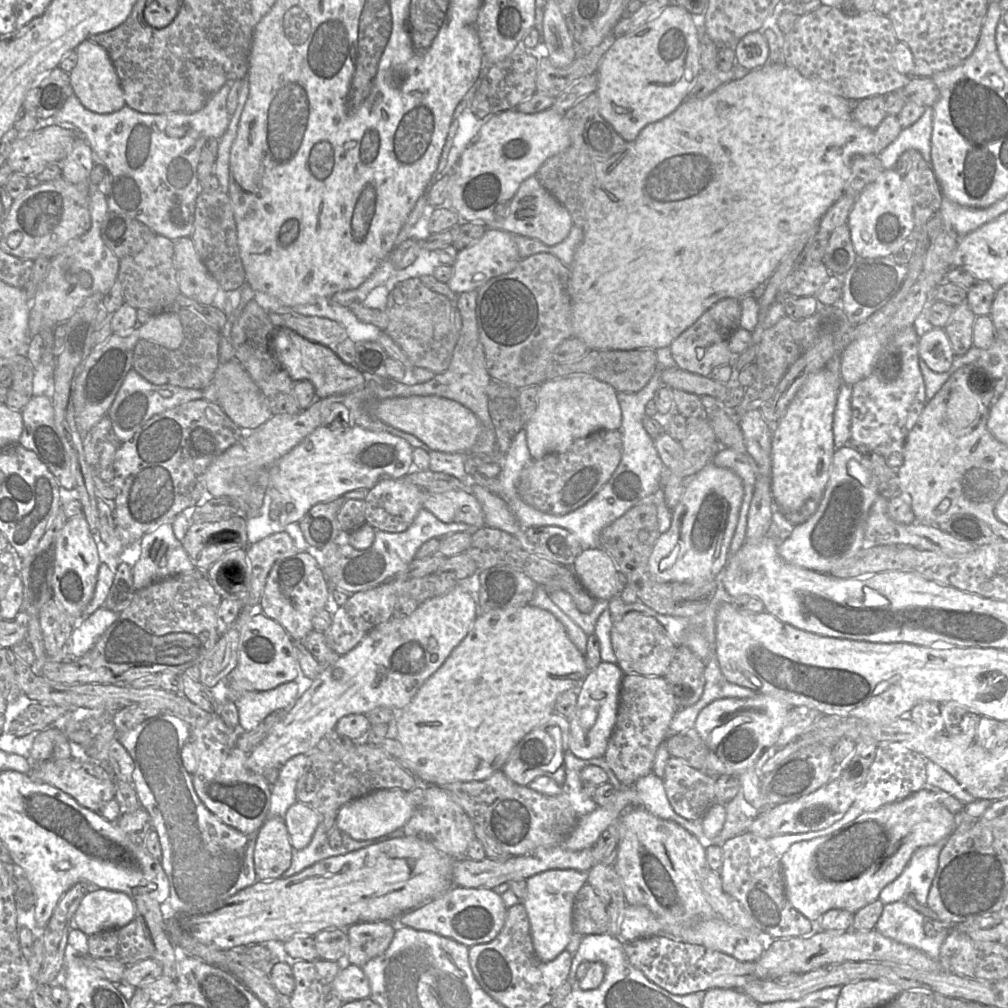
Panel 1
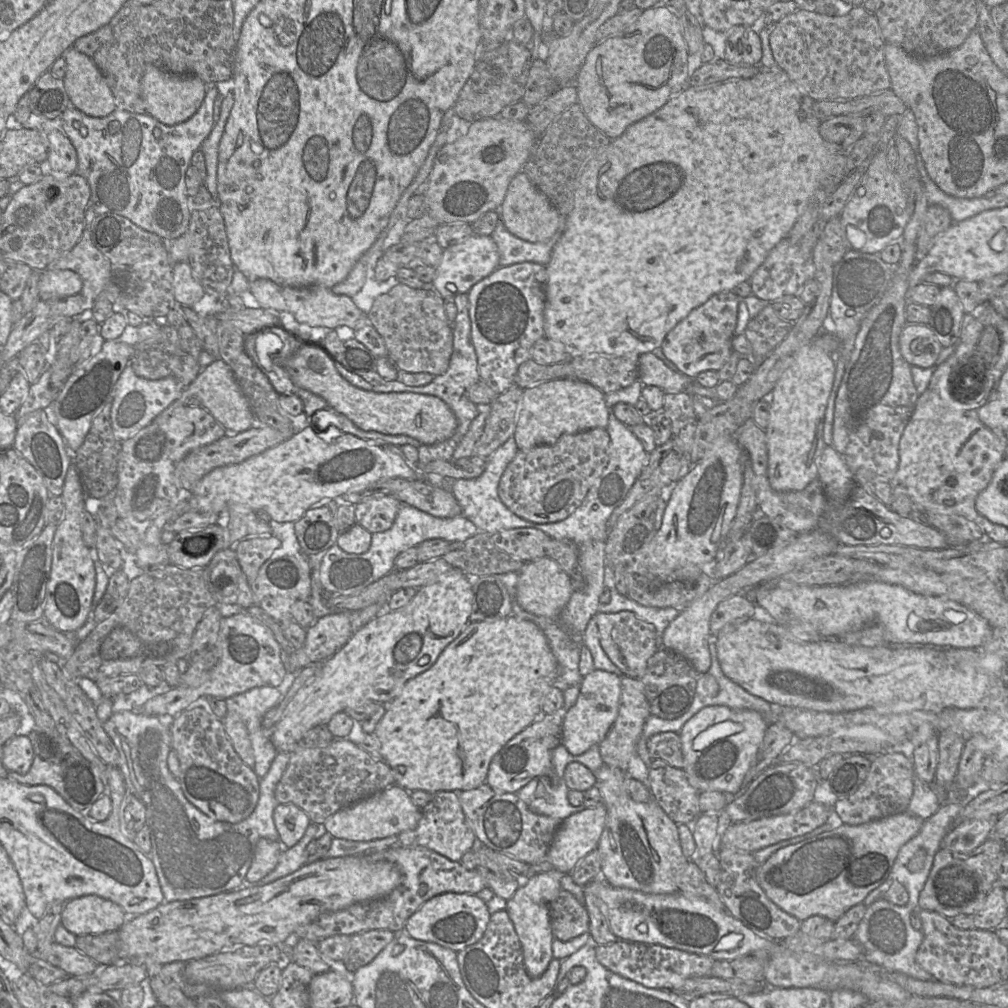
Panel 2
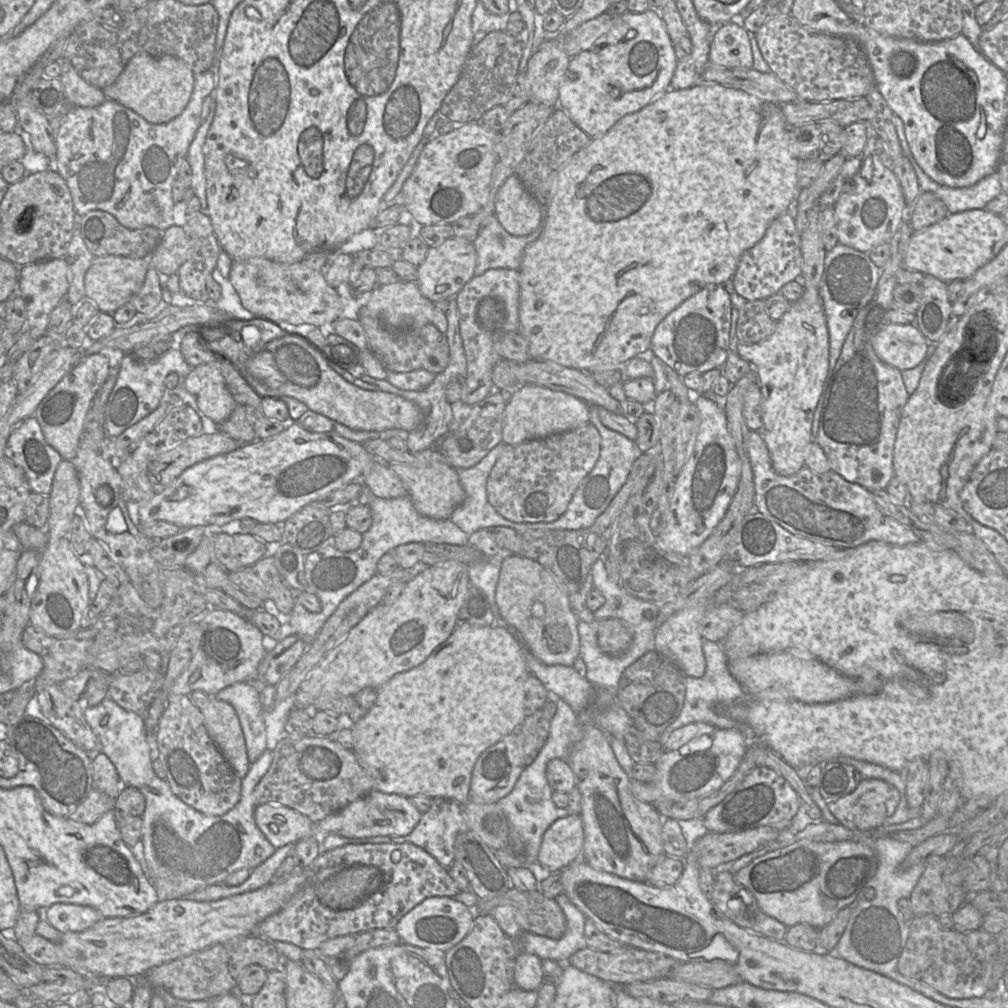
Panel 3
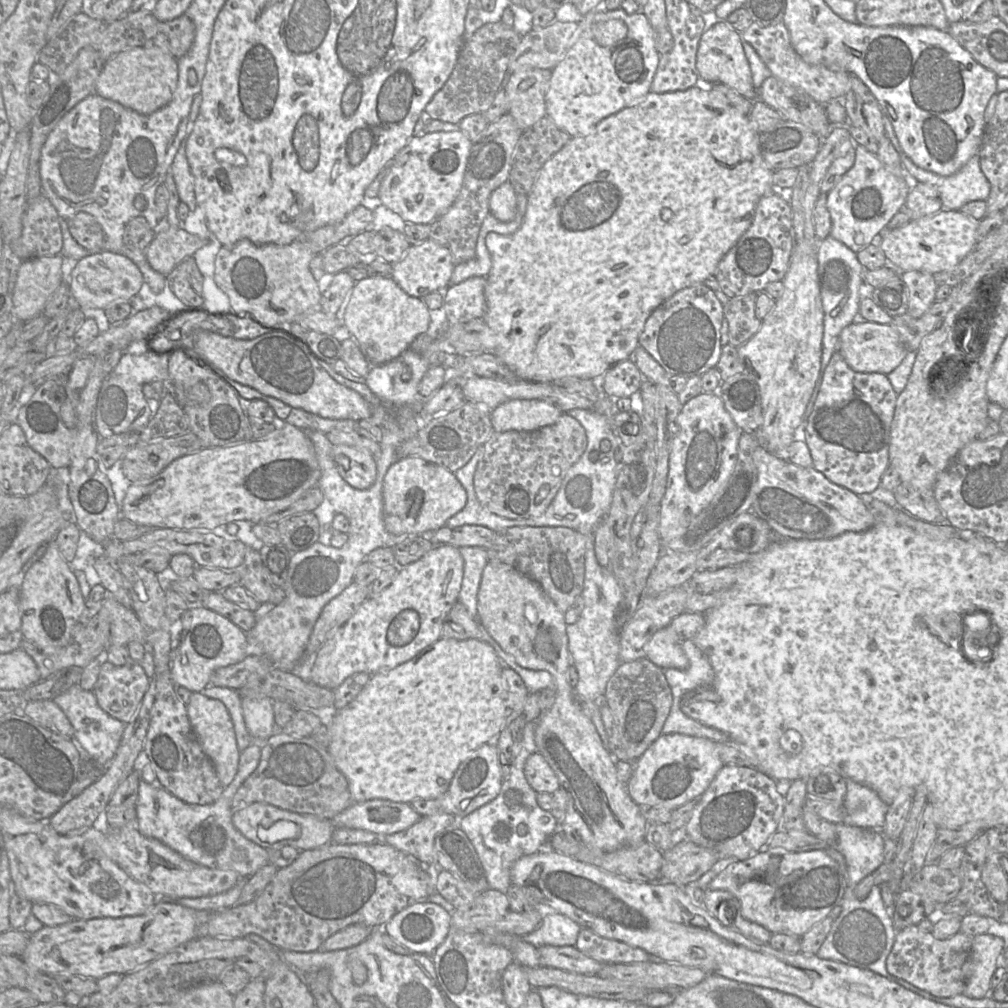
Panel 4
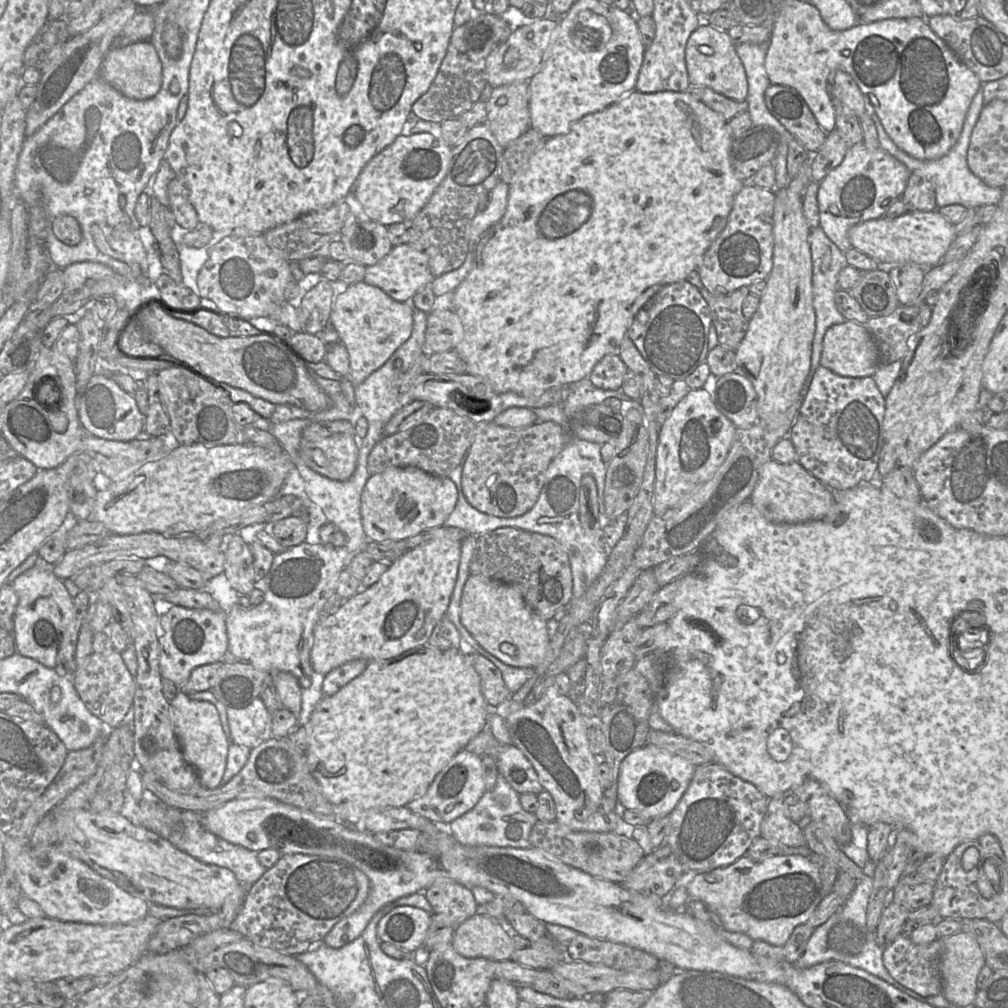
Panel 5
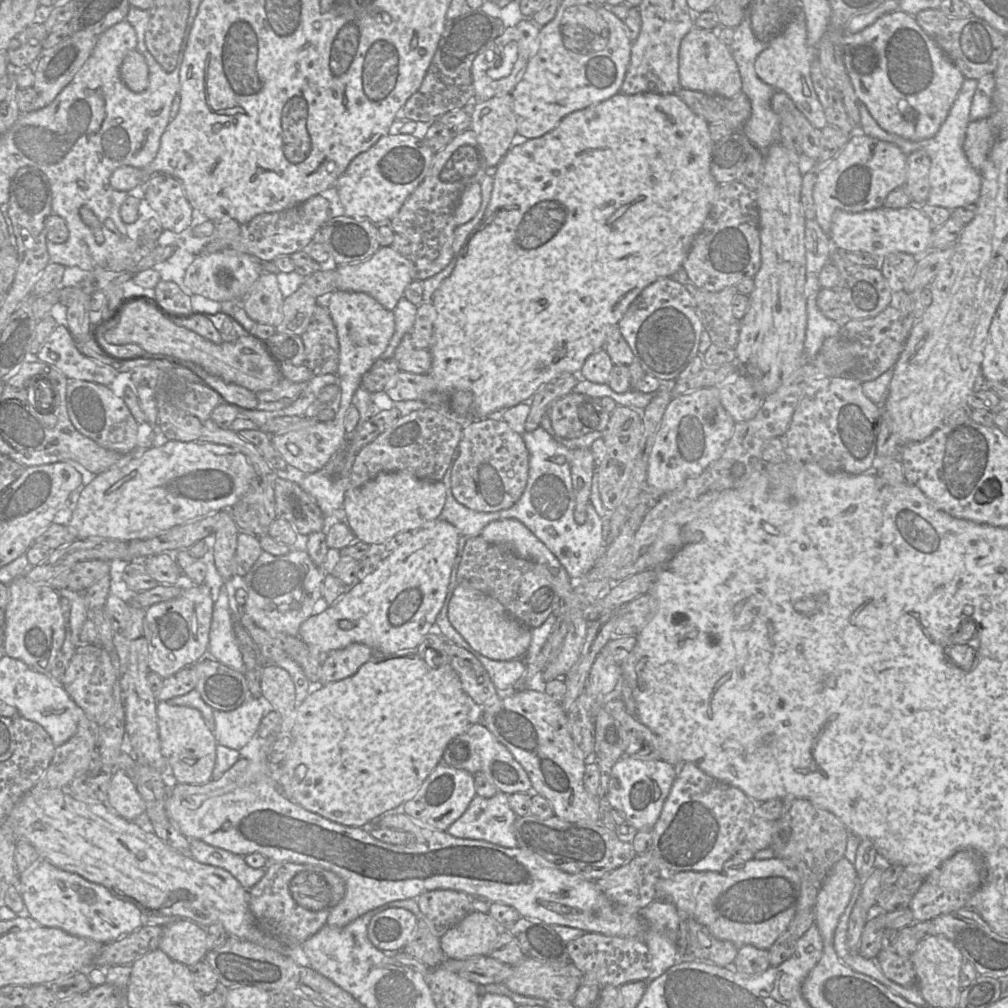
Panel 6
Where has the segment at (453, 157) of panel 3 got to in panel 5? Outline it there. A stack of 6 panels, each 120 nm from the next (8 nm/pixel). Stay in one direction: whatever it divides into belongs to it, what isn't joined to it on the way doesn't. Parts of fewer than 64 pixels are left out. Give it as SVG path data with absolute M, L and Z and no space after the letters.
M430 133L398 136L362 169L351 190L371 221L384 226L411 221L447 174L452 147Z

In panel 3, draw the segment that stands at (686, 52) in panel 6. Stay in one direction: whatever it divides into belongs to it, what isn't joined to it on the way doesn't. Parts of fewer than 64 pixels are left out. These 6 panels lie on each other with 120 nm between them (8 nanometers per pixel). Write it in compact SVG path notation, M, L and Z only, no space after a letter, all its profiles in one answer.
M733 21L723 23L710 40L709 64L727 68L752 68L747 30Z

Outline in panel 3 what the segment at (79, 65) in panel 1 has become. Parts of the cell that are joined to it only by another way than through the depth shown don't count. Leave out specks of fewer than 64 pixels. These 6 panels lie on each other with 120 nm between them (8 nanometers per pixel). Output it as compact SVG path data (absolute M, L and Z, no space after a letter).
M65 58L56 60L61 65L60 80L66 99L73 106L92 108L101 105L107 98L103 91L87 83Z

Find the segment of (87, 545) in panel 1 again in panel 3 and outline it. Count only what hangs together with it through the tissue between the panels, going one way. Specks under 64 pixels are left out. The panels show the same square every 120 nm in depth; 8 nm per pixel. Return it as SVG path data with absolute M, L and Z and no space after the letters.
M62 460L55 471L49 494L50 513L46 526L48 543L40 555L38 584L31 600L29 615L30 625L56 638L66 638L78 632L90 604L86 566L72 549L69 540L79 496L76 468L72 461Z

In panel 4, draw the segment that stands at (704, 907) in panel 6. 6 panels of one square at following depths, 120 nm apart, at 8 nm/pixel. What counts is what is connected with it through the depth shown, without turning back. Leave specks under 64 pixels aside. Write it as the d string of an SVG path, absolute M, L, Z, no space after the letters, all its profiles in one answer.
M771 848L730 864L709 882L707 889L733 894L739 902L741 915L772 934L801 937L826 918L834 907L841 905L848 879L844 857L836 849L790 852Z

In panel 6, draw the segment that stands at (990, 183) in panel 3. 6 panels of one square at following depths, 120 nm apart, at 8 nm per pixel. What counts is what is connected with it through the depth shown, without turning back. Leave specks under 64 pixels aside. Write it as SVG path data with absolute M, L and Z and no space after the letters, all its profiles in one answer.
M965 78L946 119L936 135L920 141L906 140L898 135L884 131L873 119L867 108L862 103L859 104L860 133L871 138L895 144L906 156L912 152L921 151L929 157L930 189L926 204L953 210L975 204L980 196L980 173L970 165L963 148L967 127L970 122L970 107L976 88L977 80Z

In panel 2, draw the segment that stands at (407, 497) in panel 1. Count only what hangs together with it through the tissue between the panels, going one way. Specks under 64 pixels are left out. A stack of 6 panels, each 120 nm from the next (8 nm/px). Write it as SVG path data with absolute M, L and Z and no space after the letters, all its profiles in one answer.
M393 495L373 496L355 505L356 524L371 534L391 528L402 504Z

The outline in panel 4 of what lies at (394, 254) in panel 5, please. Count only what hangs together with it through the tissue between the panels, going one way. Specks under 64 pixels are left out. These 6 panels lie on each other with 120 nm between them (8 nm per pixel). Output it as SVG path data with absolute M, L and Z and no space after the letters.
M431 240L411 245L403 258L392 265L391 278L408 295L420 299L444 291L456 266L450 251Z

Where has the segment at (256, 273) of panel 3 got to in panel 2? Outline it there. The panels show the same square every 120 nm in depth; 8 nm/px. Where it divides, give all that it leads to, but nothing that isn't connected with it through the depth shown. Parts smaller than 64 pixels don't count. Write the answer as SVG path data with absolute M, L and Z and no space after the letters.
M259 278L249 281L249 291L261 305L260 308L289 312L298 322L311 327L335 329L338 326L346 325L358 330L365 325L371 325L367 313L361 311L350 296L334 294L330 288L324 286L282 286L271 280Z

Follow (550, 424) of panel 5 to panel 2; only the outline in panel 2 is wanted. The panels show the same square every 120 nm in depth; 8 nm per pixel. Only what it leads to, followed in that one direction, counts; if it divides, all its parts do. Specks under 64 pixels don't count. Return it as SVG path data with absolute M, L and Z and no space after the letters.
M595 428L566 434L552 444L519 450L504 470L498 495L517 516L535 523L553 523L571 515L583 502L589 489L609 462L610 436L606 429Z

